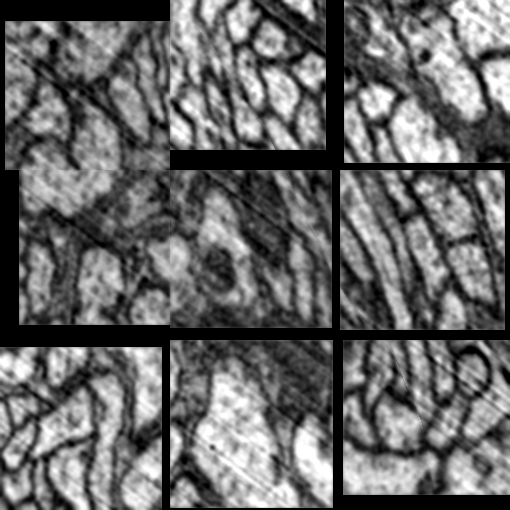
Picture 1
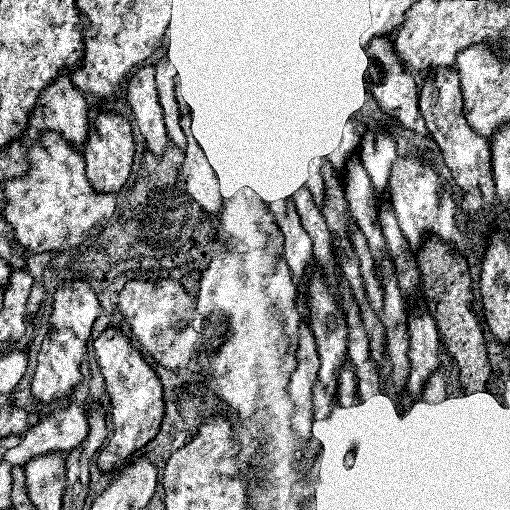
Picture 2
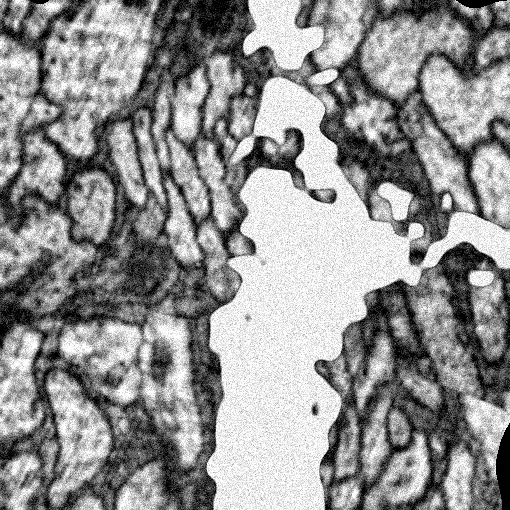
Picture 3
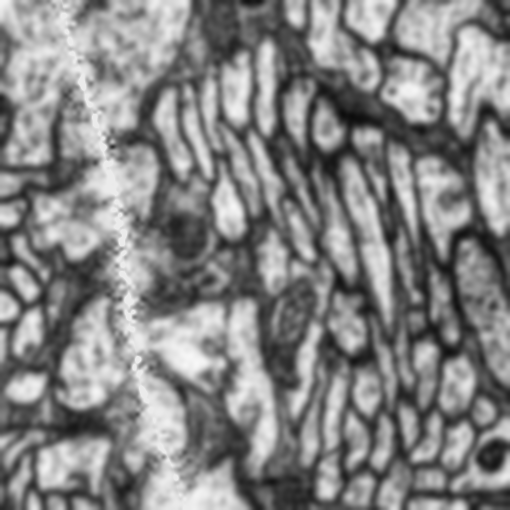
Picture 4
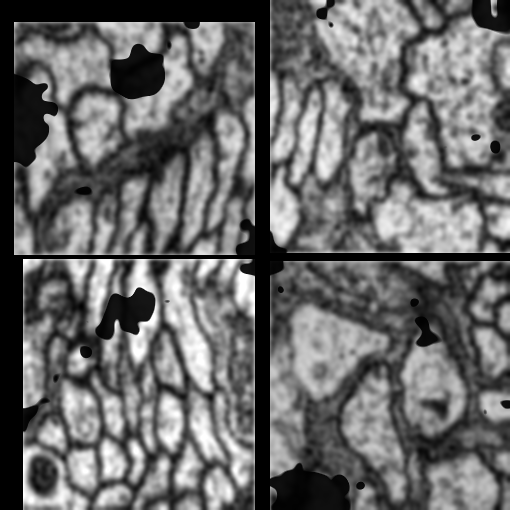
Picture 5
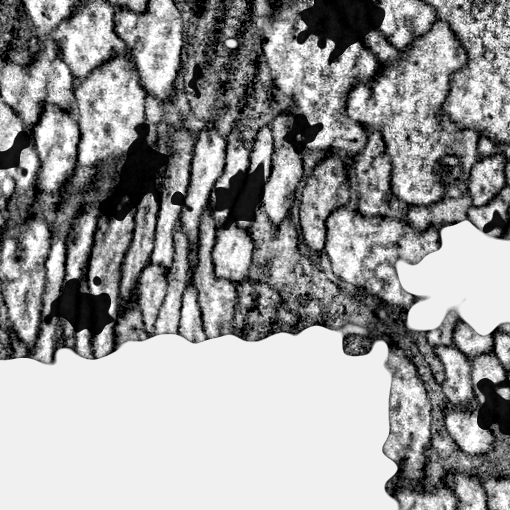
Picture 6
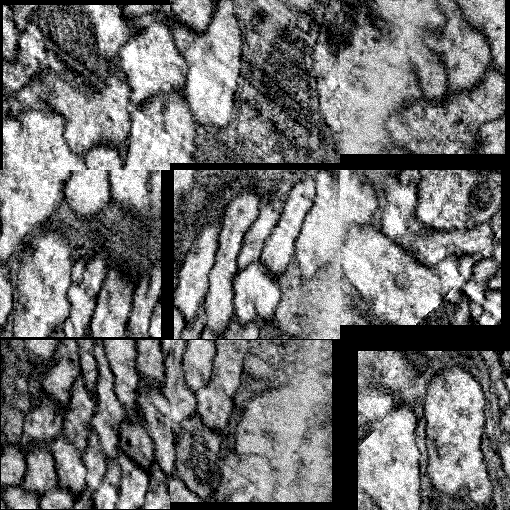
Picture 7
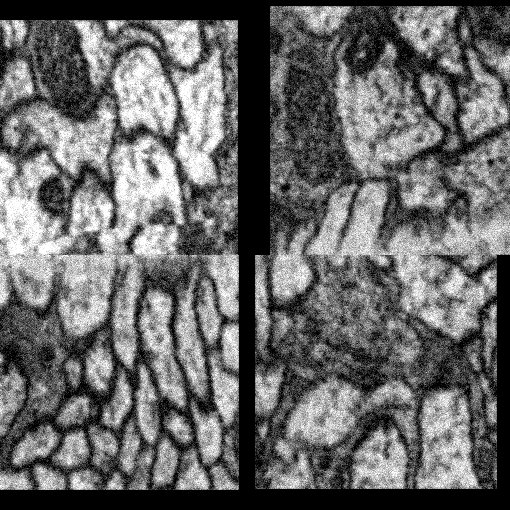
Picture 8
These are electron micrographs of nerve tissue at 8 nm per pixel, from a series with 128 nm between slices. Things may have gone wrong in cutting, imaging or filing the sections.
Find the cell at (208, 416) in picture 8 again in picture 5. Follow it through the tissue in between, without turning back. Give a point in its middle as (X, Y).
(177, 283)

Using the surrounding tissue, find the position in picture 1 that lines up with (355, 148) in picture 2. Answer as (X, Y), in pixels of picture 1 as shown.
(356, 117)

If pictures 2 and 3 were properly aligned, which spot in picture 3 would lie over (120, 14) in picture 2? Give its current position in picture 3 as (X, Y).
(91, 51)

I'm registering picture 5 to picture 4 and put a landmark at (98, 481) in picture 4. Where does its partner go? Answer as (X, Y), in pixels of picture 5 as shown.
(425, 484)

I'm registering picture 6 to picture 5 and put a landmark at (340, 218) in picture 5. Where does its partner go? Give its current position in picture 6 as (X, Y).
(295, 233)

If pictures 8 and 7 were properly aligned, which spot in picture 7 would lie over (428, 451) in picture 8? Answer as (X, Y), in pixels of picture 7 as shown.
(440, 454)

